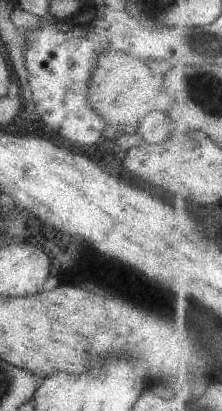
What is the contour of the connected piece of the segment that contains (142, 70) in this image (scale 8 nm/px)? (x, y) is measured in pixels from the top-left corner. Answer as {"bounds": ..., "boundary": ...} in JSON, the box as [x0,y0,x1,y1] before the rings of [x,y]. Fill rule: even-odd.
{"bounds":[88,49,169,121],"boundary":[[[111,49],[109,53],[103,53],[97,57],[97,67],[89,79],[88,98],[91,107],[101,113],[105,109],[107,119],[113,117],[117,121],[139,121],[151,111],[157,109],[169,109],[163,99],[163,75],[155,73],[151,67],[147,67],[141,59],[129,57],[125,53],[119,53]]]}

